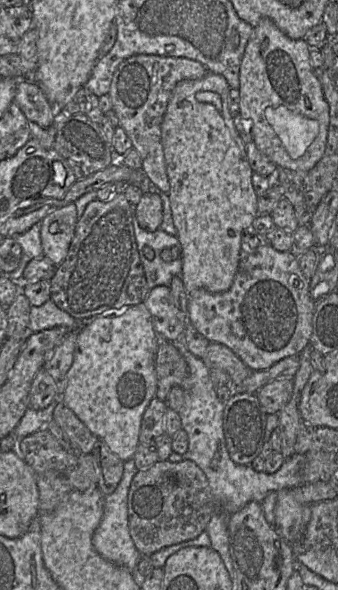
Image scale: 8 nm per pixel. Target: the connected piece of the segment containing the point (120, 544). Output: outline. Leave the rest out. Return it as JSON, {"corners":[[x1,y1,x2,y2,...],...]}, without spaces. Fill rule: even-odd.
{"corners":[[133,458,124,462,122,478,115,491,105,496,103,516,92,537,95,550,104,559,126,568,131,573,137,569,139,562,143,559,132,540,128,524,128,493,132,479,137,472]]}

